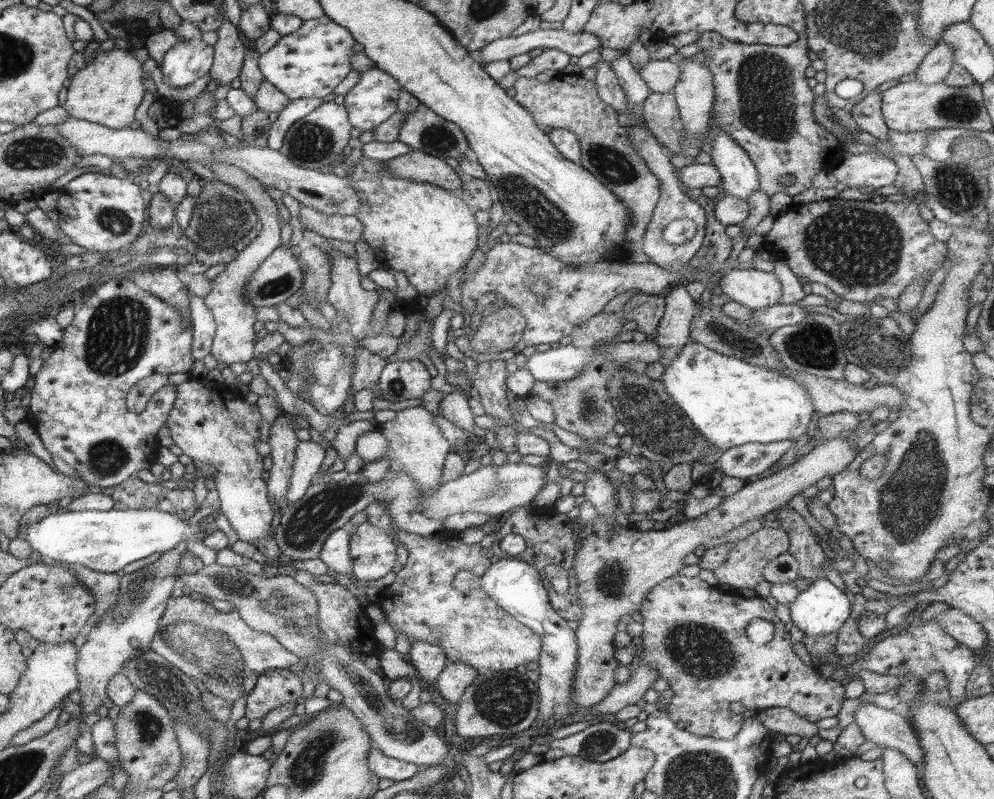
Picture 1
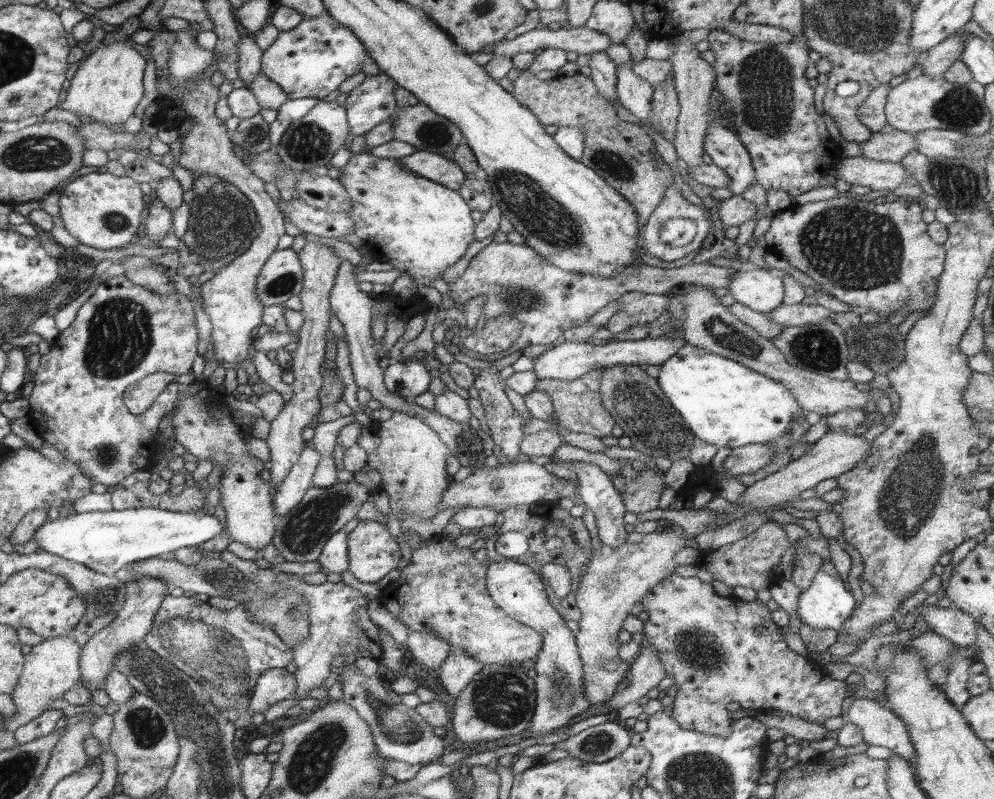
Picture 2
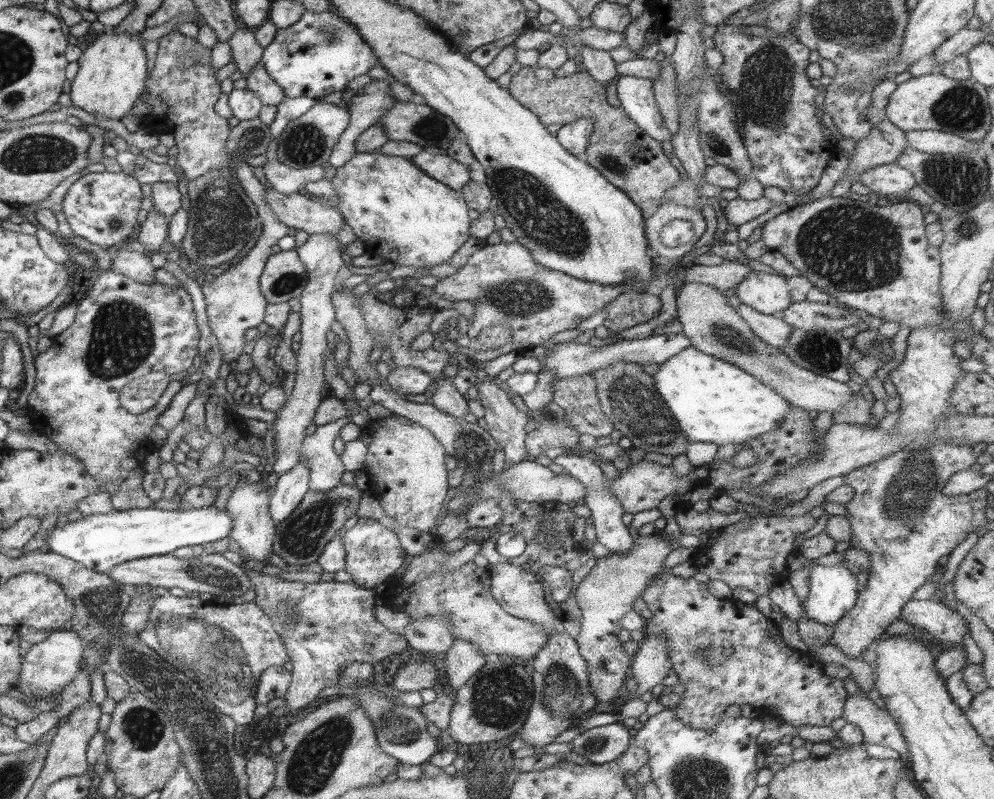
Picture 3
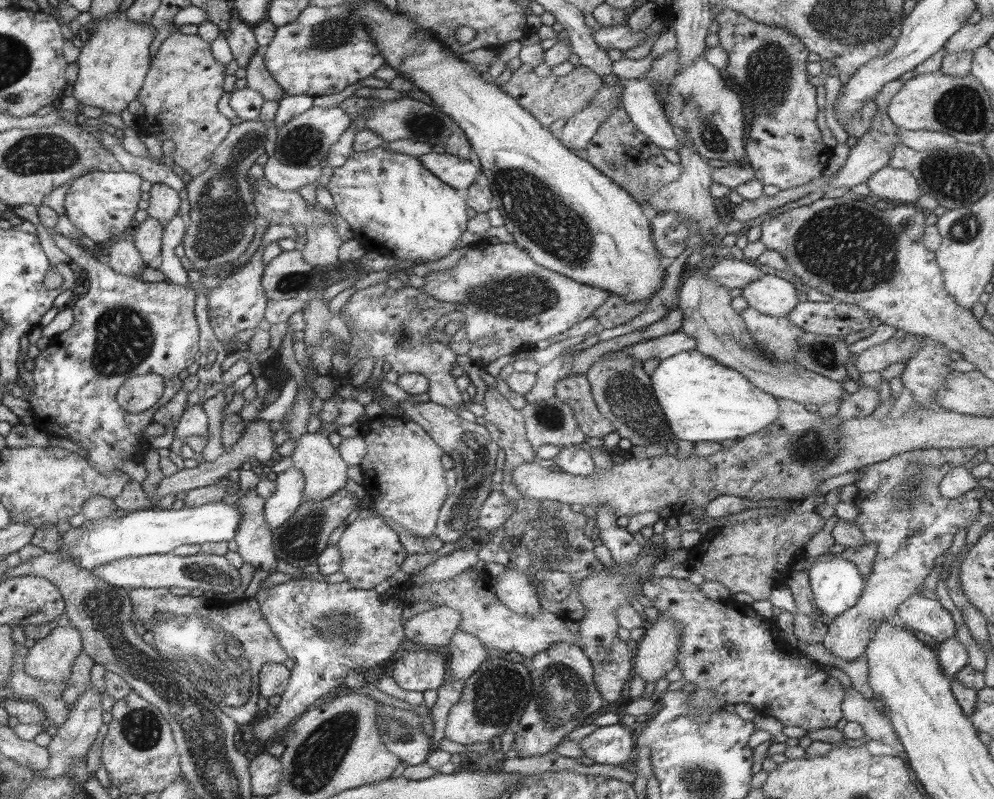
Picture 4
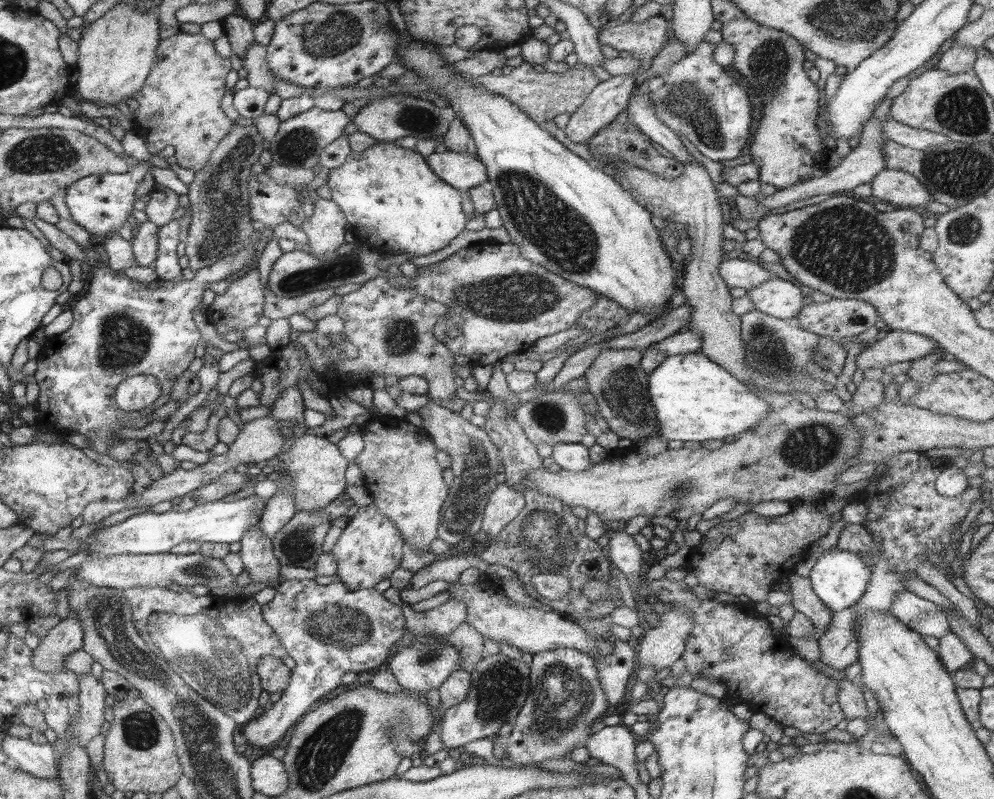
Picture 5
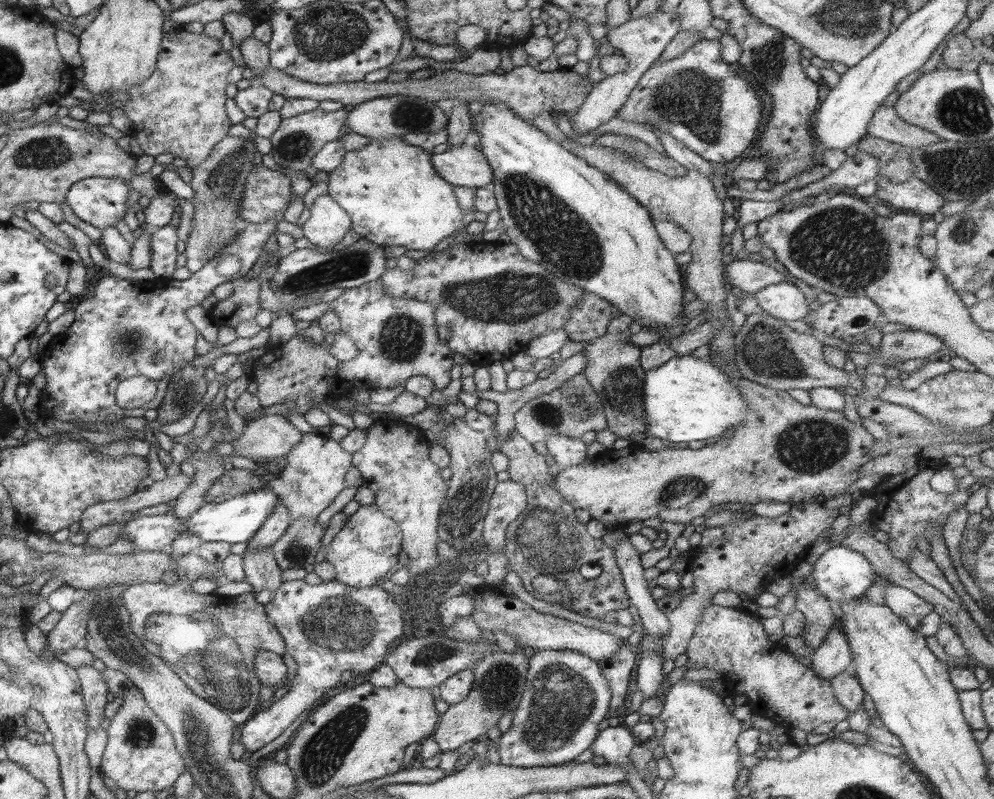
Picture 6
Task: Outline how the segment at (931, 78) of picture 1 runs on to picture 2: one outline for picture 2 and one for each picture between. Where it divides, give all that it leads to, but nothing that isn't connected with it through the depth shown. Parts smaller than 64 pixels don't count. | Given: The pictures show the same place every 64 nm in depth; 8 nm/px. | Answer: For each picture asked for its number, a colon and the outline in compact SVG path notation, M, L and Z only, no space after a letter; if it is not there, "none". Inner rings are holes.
2: M959 30L955 36L943 40L941 44L937 44L935 48L931 48L927 52L927 60L923 64L925 68L925 76L943 76L943 72L955 62L959 60L959 56L963 54L967 40L973 38L973 34L965 34L965 30Z

